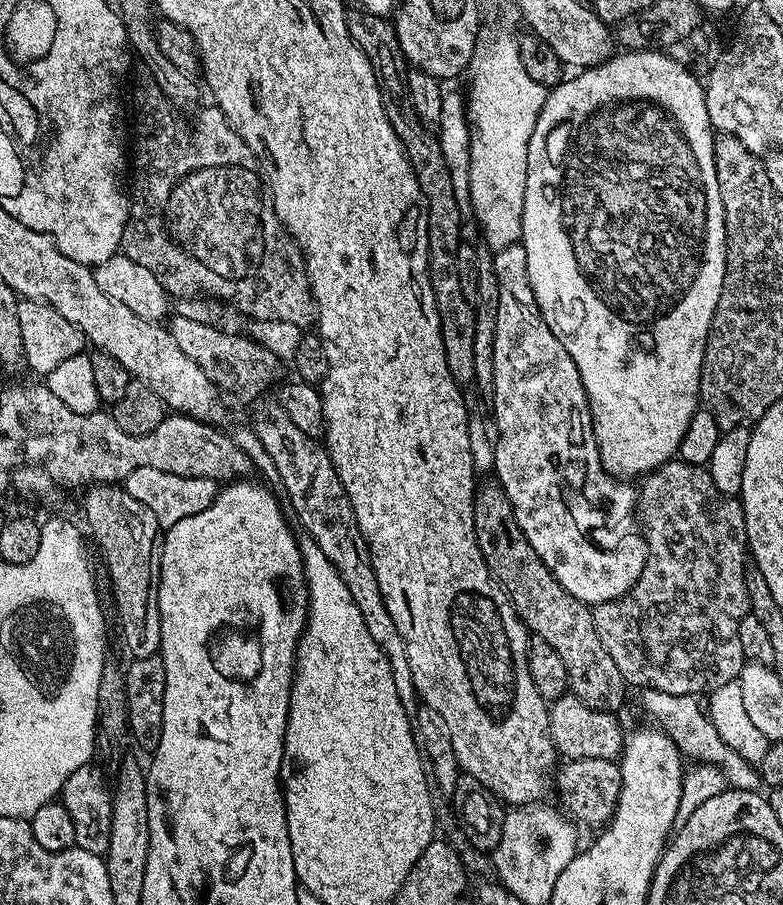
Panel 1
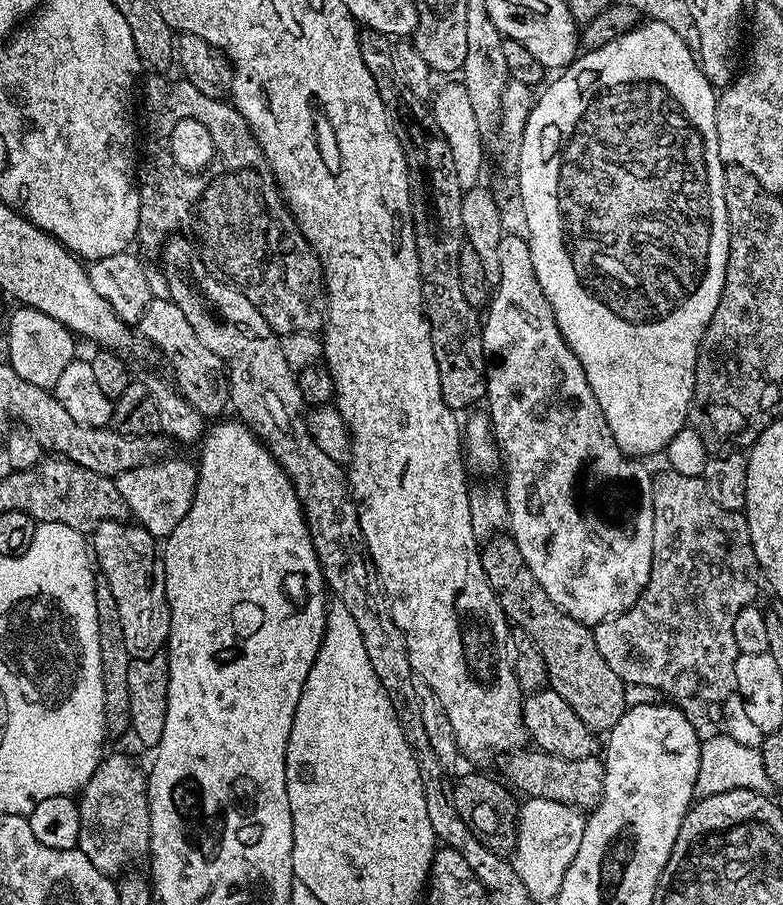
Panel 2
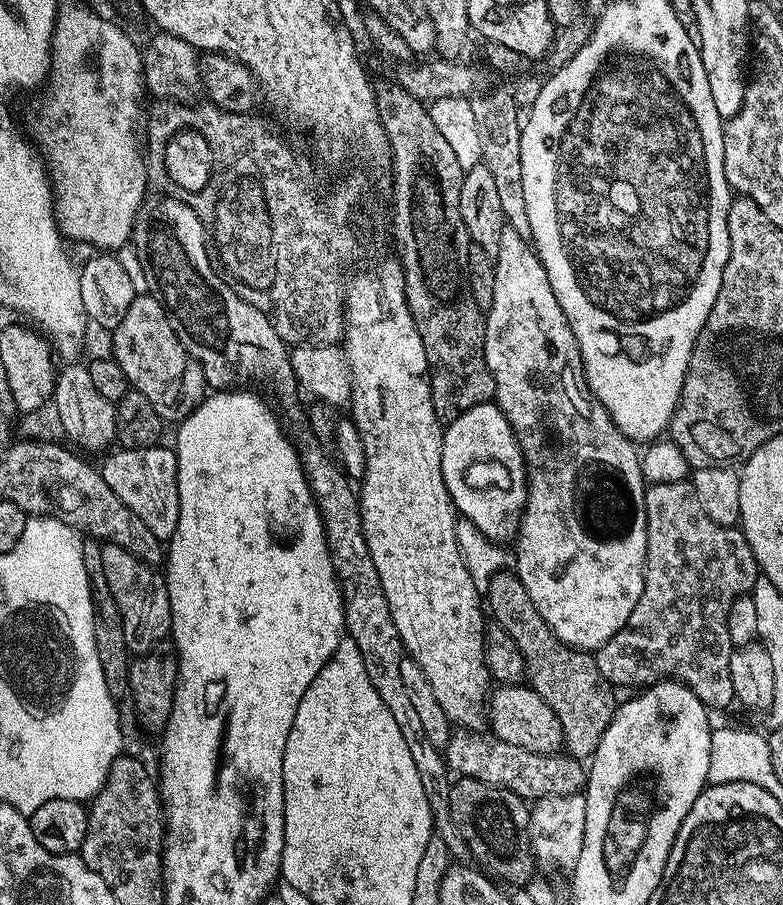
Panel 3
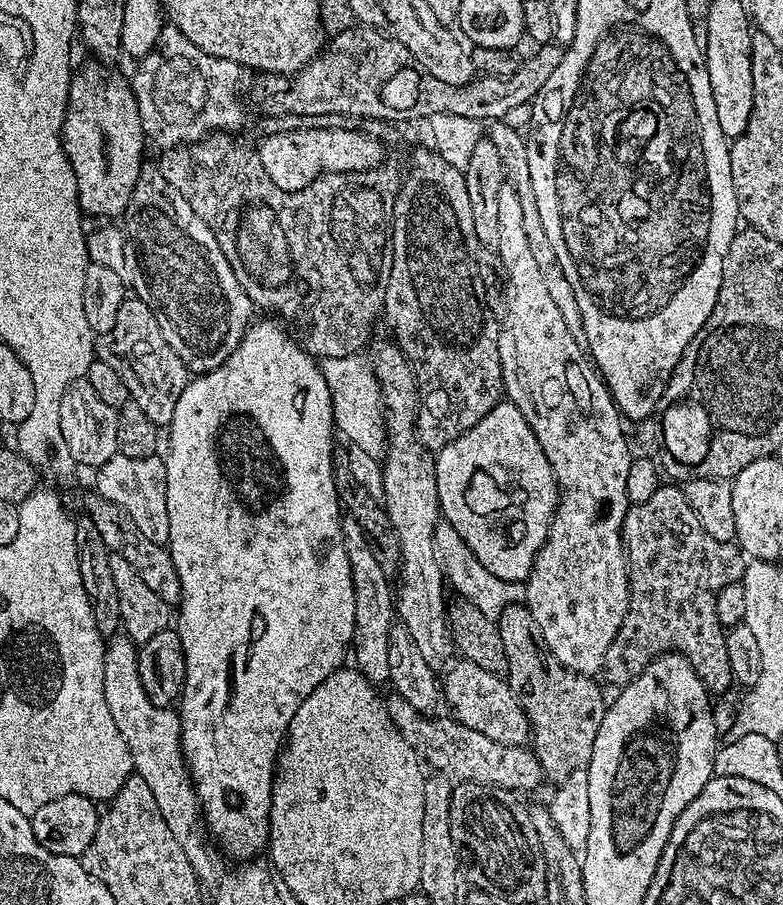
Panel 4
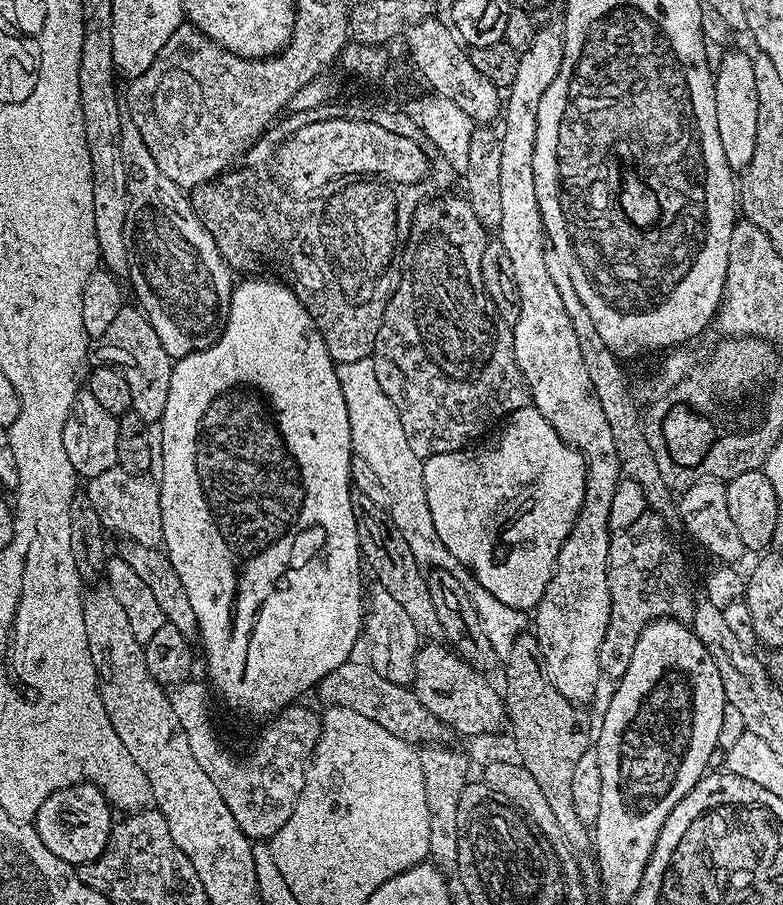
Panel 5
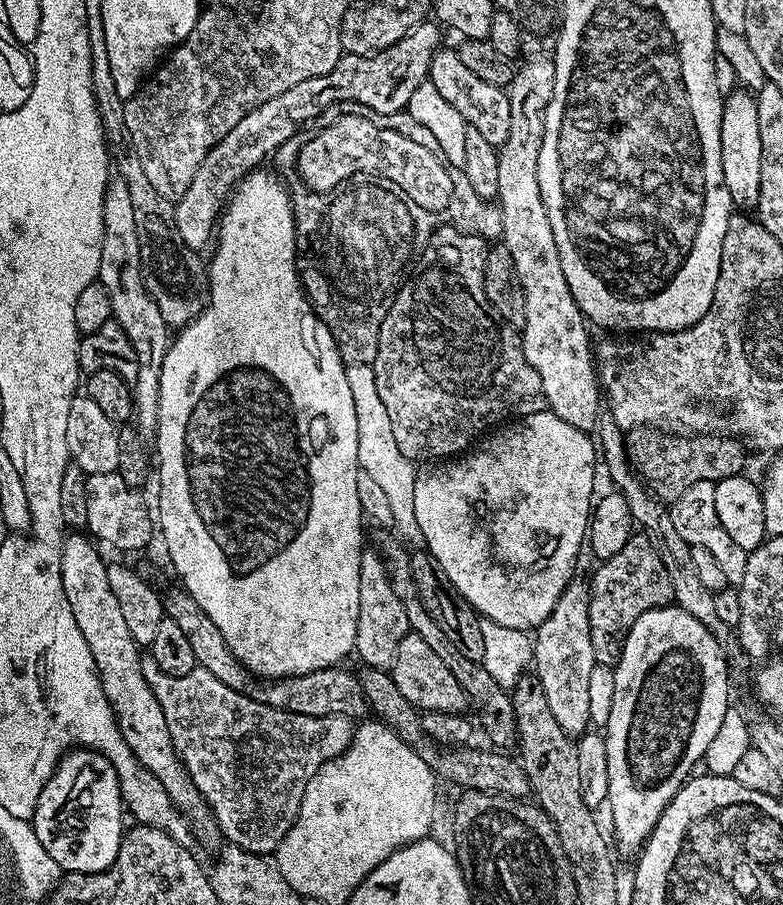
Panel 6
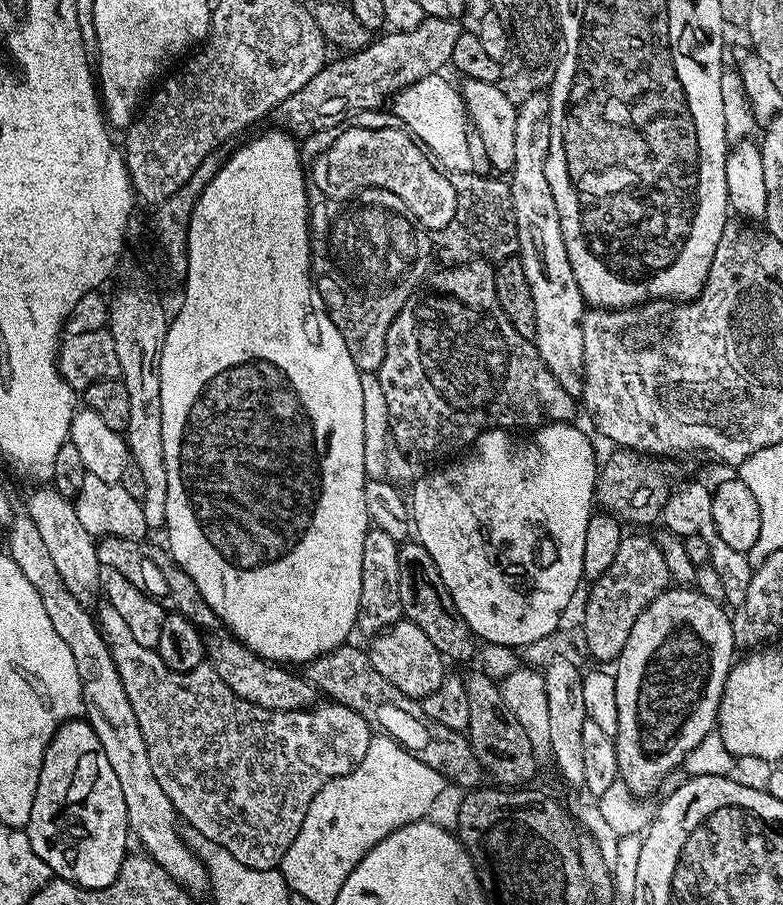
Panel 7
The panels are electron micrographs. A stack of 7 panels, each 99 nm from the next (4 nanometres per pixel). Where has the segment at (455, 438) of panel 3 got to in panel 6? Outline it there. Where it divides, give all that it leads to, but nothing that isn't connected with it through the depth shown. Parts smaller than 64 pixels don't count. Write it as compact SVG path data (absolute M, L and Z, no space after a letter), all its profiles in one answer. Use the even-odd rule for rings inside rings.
M550 410L535 412L517 419L507 426L485 435L479 441L479 444L480 449L477 452L469 451L459 458L432 462L436 464L430 465L429 468L421 467L417 471L416 481L414 482L414 518L418 522L423 547L432 555L436 565L442 570L446 570L446 578L450 578L450 582L454 582L458 594L462 594L462 598L466 598L468 605L477 614L490 622L498 622L498 626L506 626L510 630L522 630L531 633L539 628L542 622L546 622L546 618L550 618L550 610L554 610L558 598L562 598L566 586L574 579L575 572L572 571L576 568L576 555L579 554L580 548L582 552L585 547L588 519L592 516L592 505L594 503L592 491L596 488L598 448L589 433L570 426L570 422L562 422L562 418L558 418L558 414L554 414Z

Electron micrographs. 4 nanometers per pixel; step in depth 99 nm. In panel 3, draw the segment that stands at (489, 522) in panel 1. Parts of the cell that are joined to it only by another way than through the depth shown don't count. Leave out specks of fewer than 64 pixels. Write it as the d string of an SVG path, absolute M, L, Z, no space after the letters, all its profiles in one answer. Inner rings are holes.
M497 571L496 575L486 585L487 611L490 613L491 619L493 616L496 619L493 621L505 632L508 632L510 638L514 638L514 642L524 655L524 671L527 683L554 710L554 714L558 714L564 731L564 748L567 755L574 756L581 762L587 761L596 755L598 742L602 738L602 734L606 734L606 726L610 726L612 715L618 707L612 693L613 685L608 683L607 678L602 674L602 670L598 670L595 655L579 648L571 648L570 645L564 644L554 635L552 627L545 622L542 614L538 614L526 586L522 586L520 579L511 571L504 571Z

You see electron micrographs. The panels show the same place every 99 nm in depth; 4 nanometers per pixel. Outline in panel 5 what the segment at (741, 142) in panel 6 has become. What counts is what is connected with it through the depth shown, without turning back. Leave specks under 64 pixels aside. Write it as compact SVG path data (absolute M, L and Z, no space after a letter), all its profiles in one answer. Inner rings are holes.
M725 51L722 62L714 74L714 102L718 114L718 139L722 142L722 154L726 154L726 162L734 170L743 170L754 158L754 142L758 138L758 86L754 86L754 66L752 56L744 52Z

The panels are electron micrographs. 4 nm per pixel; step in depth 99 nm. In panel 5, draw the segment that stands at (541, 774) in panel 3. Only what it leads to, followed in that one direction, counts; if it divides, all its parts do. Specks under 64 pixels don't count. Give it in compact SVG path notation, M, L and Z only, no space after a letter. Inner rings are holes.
M347 660L345 664L338 666L338 670L330 670L330 674L320 680L318 693L320 692L321 698L325 700L325 705L358 710L358 714L370 718L370 722L378 722L382 730L390 730L394 738L402 738L402 742L413 746L447 741L450 730L441 720L434 718L434 714L430 714L430 710L426 710L422 702L418 702L411 687L382 678L382 674L378 674L378 670L374 670L371 664L359 664L358 660Z

